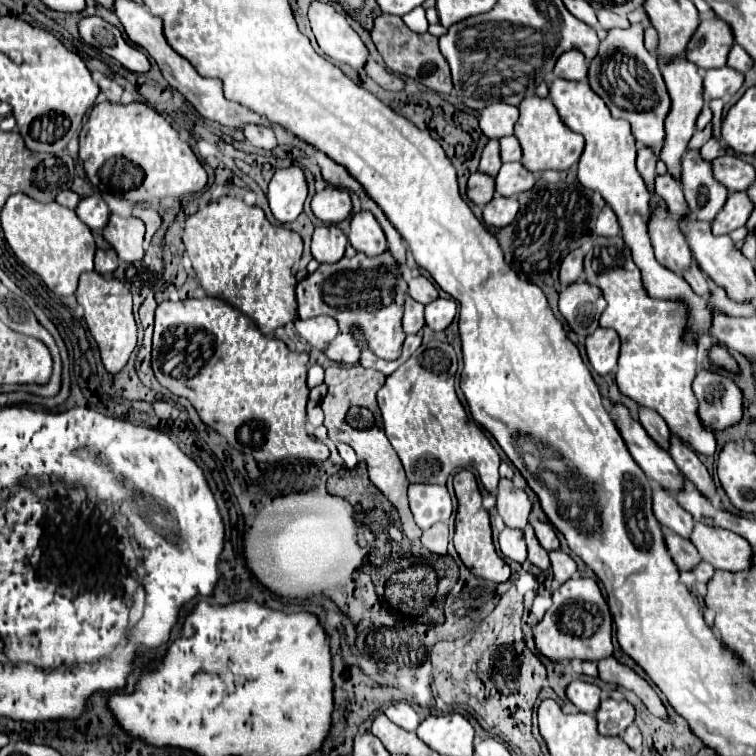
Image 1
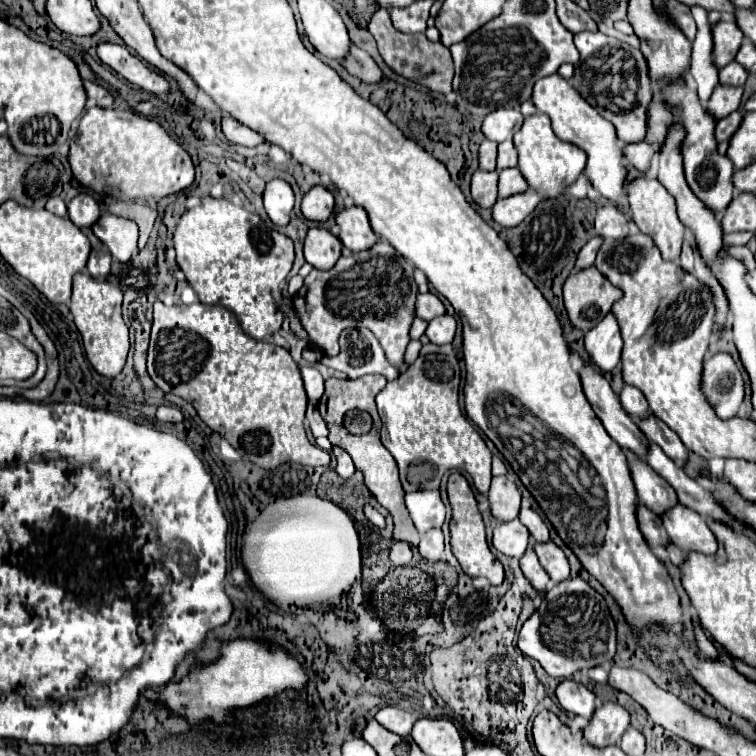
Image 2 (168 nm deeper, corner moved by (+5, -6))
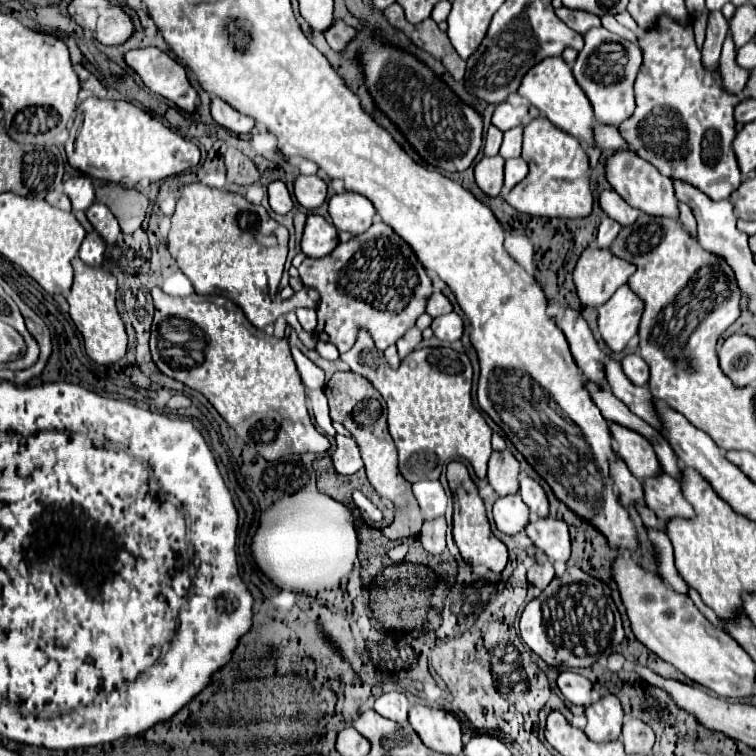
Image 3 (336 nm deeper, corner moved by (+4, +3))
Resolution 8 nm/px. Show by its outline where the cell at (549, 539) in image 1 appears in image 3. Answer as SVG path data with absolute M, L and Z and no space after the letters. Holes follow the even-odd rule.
M521 477L521 489L519 489L519 495L523 499L523 503L529 507L529 511L535 515L535 517L543 517L549 515L549 501L547 501L547 495L543 491L543 487L529 479L529 477Z

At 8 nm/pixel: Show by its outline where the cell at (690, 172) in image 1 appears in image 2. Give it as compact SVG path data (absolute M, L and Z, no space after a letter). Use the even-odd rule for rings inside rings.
M686 76L678 78L676 82L668 84L662 90L654 92L652 104L648 108L648 132L646 132L644 140L650 142L650 138L666 138L668 128L674 124L680 124L686 130L684 142L680 146L680 154L682 154L682 164L684 164L684 176L686 176L690 190L704 204L708 204L712 210L716 210L720 214L734 198L734 184L732 184L734 166L728 160L728 156L722 156L718 152L718 142L714 136L716 118L702 108L698 94L696 94L696 90L692 90L688 86Z

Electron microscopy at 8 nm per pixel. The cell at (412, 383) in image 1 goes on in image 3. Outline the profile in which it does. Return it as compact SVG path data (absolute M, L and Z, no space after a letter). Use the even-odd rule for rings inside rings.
M423 347L415 349L401 361L397 371L385 363L377 363L365 377L377 387L387 403L389 433L399 451L401 475L409 481L439 479L441 467L457 457L469 459L479 479L487 477L487 461L493 452L492 430L473 407L471 383L473 369L463 351L451 347Z

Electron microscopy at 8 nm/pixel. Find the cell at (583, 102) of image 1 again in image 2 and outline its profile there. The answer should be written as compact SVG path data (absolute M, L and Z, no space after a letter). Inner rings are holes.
M558 72L546 78L540 78L534 84L532 90L532 104L550 118L552 130L554 134L564 140L570 142L578 148L582 148L588 156L586 162L586 176L592 182L592 186L608 200L616 202L622 200L622 206L628 206L626 202L626 168L622 164L622 146L616 140L616 130L612 128L612 124L602 118L570 84L568 80L564 80Z

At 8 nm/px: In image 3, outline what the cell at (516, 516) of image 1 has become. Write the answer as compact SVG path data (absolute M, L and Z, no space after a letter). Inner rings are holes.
M493 451L491 459L489 459L487 479L489 479L489 485L495 489L495 493L499 497L515 495L519 491L517 477L519 477L517 459L509 451L503 451L503 453Z

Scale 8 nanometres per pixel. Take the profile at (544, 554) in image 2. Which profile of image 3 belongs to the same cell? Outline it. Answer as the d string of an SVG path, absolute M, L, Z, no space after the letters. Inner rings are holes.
M533 517L525 529L529 539L547 553L549 561L553 563L567 563L571 555L571 543L569 543L569 529L565 521L547 517L539 519Z

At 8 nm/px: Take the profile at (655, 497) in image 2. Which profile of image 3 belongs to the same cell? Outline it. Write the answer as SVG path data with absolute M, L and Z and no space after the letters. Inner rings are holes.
M611 423L611 435L615 435L613 437L615 453L625 461L629 471L633 471L633 475L639 481L645 481L653 475L663 475L661 465L657 463L655 451L647 439L643 439L639 433L631 429L625 429L613 423Z

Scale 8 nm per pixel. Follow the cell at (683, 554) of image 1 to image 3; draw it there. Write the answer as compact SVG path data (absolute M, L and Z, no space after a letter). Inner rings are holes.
M617 457L611 459L611 477L613 477L613 483L619 489L619 495L625 503L629 503L629 505L645 503L645 495L641 495L641 481L635 479L629 473L627 465Z

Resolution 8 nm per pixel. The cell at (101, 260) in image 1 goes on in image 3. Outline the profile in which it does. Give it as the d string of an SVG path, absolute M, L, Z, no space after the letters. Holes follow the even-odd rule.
M95 231L93 233L87 233L81 249L79 249L79 257L91 265L91 267L101 267L103 263L103 257L105 257L105 241L101 239L101 235L97 235Z

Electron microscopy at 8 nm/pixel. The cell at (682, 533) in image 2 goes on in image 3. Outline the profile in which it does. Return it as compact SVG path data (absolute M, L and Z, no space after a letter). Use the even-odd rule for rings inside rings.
M661 475L657 479L647 479L643 483L645 487L645 503L649 509L655 511L655 515L661 521L669 519L691 519L693 507L683 497L681 485L677 479L669 475Z

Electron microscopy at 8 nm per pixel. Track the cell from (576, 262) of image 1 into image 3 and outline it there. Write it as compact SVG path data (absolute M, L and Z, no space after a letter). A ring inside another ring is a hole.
M605 217L603 221L601 221L601 225L599 225L599 233L597 233L597 247L599 249L607 249L611 243L613 243L613 239L617 237L617 233L619 233L619 223L617 221L613 221L613 219L609 219L609 217Z

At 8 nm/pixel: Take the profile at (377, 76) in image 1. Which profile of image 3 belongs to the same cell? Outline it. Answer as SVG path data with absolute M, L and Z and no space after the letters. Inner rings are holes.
M335 21L335 23L329 27L329 31L325 31L327 43L329 43L331 49L337 51L337 53L341 53L341 51L345 49L345 45L347 45L355 35L357 35L357 31L355 31L353 27L345 25L343 21Z

